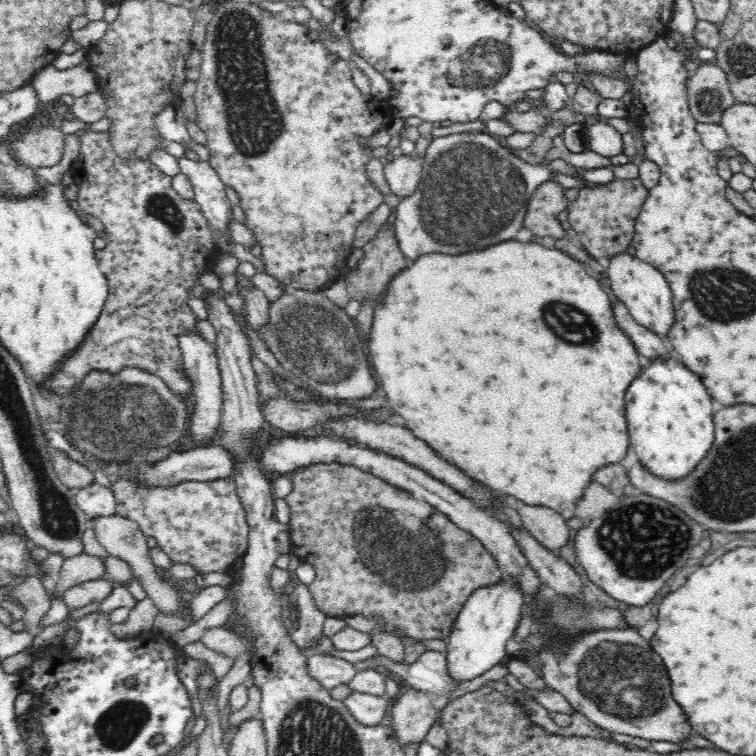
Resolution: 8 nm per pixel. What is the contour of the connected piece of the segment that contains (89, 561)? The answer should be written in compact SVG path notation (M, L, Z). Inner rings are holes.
M85 552L68 558L58 569L59 581L56 587L56 594L61 596L64 590L88 580L102 579L105 574L106 569L103 558L89 556Z

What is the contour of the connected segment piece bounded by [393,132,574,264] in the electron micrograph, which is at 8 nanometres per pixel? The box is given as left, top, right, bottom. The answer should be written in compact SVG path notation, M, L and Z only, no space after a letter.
M482 133L450 134L444 138L431 138L426 155L421 159L422 176L414 194L403 197L396 207L394 236L400 251L412 264L419 256L438 254L464 254L470 250L484 250L504 240L512 240L522 230L527 202L534 191L550 179L552 172L566 176L574 174L574 167L563 159L556 159L547 166L531 165L522 161L500 139Z

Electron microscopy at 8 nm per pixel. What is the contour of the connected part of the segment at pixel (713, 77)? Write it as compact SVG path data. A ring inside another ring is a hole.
M711 62L687 80L687 93L696 122L721 125L722 113L737 103L727 75Z

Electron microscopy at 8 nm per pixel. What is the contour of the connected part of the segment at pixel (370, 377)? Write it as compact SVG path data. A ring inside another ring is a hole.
M323 289L316 291L293 290L292 293L284 290L277 301L271 302L269 311L269 325L265 326L260 337L267 348L274 353L278 362L288 372L293 372L302 384L318 390L321 396L325 396L327 399L366 398L376 392L379 382L375 378L372 365L368 360L366 343L358 331L356 321L348 318L344 310L338 309L328 299Z

